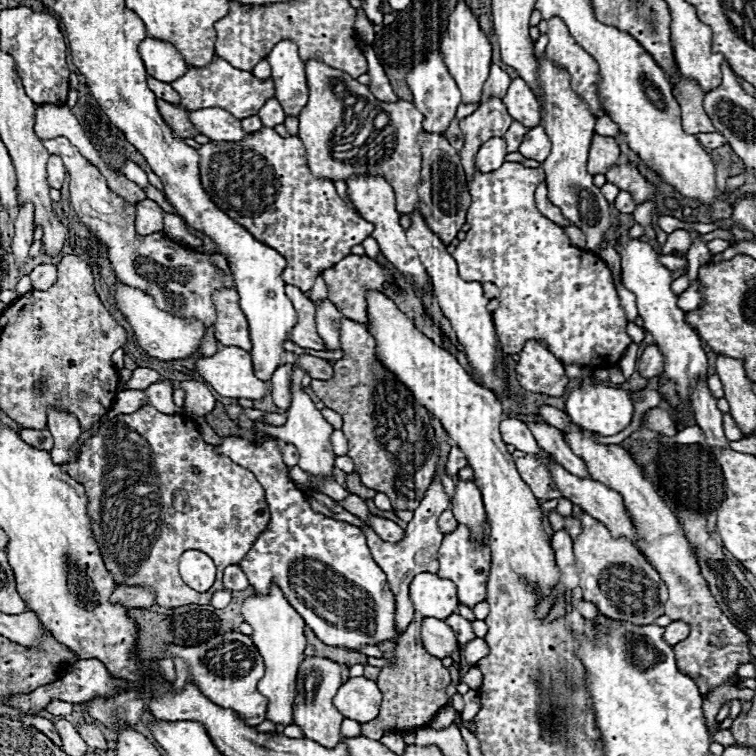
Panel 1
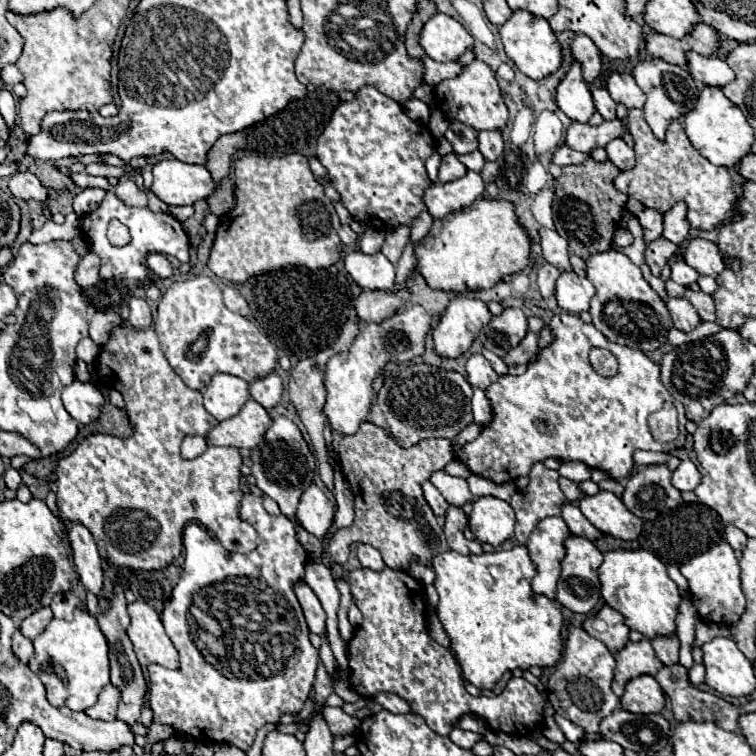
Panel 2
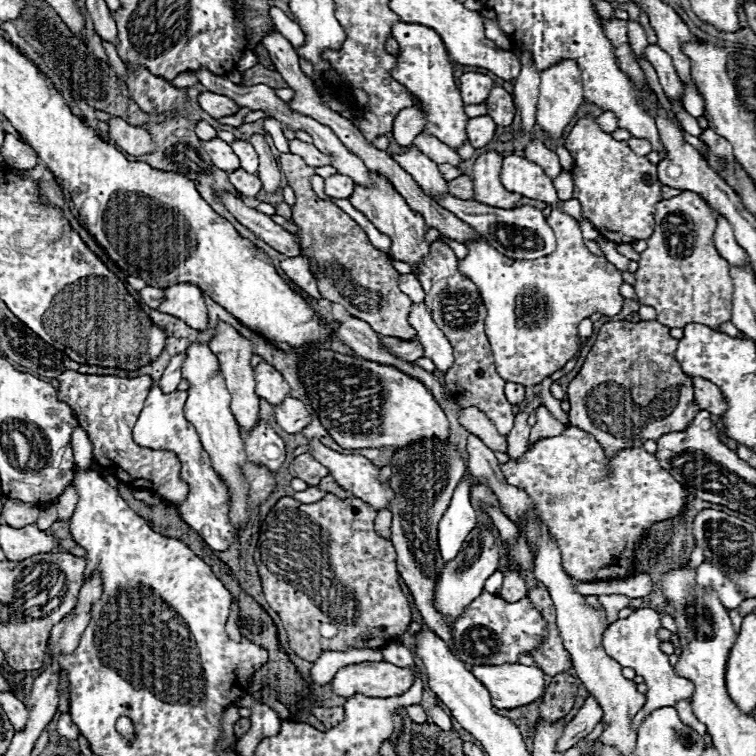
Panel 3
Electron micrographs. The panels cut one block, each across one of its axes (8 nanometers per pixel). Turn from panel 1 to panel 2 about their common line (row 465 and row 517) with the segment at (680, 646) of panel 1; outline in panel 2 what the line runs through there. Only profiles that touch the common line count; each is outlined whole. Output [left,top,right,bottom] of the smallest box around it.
[578,490,642,540]

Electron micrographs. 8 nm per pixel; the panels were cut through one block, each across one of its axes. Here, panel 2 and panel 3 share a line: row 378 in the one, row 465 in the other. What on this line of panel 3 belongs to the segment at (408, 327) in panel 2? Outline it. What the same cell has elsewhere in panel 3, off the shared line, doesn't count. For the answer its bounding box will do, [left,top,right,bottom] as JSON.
[308,438,394,510]

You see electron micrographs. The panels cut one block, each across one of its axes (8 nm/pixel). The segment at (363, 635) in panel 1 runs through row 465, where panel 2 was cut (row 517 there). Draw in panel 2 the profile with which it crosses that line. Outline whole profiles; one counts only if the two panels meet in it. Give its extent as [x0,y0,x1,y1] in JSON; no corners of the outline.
[148,494,320,752]

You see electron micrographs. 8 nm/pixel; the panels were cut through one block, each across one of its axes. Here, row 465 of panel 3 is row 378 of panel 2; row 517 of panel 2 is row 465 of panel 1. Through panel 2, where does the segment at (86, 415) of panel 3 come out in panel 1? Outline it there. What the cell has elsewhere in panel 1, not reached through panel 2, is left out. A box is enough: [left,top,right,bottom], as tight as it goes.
[60,406,270,608]

